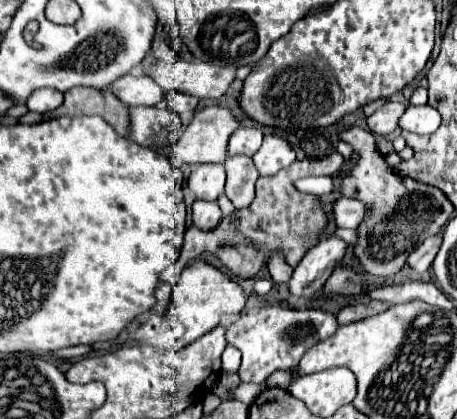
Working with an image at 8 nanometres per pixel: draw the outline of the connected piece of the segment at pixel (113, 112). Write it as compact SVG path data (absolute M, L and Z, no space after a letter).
M76 86L68 92L64 92L64 104L48 114L44 114L44 120L60 118L60 116L102 116L118 134L128 134L128 106L122 104L118 98L112 96L112 92Z

